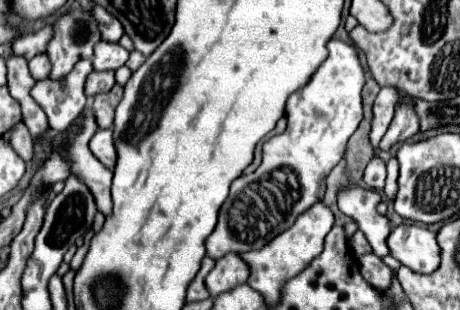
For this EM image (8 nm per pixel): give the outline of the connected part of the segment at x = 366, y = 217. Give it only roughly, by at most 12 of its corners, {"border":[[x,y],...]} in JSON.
{"border":[[356,184],[338,190],[338,208],[366,234],[372,252],[388,256],[388,216],[380,194]]}

